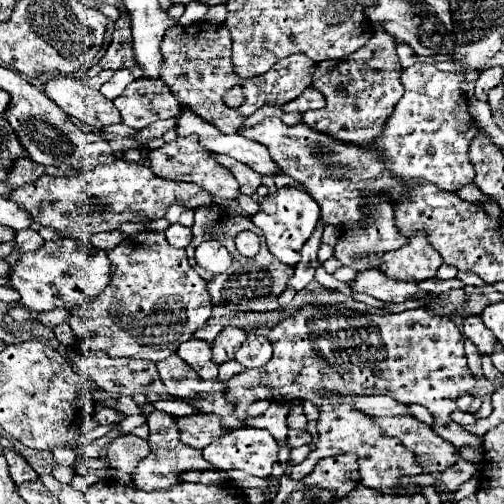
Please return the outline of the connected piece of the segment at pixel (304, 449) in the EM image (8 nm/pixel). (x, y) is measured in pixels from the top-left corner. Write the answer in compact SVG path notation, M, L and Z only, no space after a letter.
M301 446L301 448L293 448L291 454L289 454L289 460L283 462L281 466L287 468L287 466L295 466L295 464L301 464L305 458L307 458L307 452L311 450L311 446Z

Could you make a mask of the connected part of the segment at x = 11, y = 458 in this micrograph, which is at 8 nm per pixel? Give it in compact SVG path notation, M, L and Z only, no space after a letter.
M9 452L9 454L5 454L5 458L7 458L7 466L9 466L9 476L15 486L29 482L29 480L37 480L37 472L27 464L27 460L23 456Z

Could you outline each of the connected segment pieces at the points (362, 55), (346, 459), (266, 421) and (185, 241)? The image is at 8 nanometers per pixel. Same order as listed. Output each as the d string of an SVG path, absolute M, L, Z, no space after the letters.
M373 34L369 40L369 46L363 46L361 50L353 52L347 60L341 62L321 62L315 68L313 76L313 88L325 94L327 106L323 110L309 110L303 114L303 122L331 138L337 138L339 142L355 144L361 148L373 146L375 138L383 134L387 118L393 114L395 104L403 96L403 84L401 84L401 64L393 50L393 38L385 34Z
M339 454L317 462L313 474L303 480L305 484L319 484L321 488L335 490L337 496L345 496L359 484L357 454Z
M277 402L277 404L271 404L269 410L259 416L253 417L246 414L244 417L237 418L230 414L222 417L221 422L225 427L231 429L248 426L269 430L273 434L273 438L279 442L279 446L287 446L287 430L289 430L287 424L285 424L287 412L289 412L289 404Z
M171 224L165 230L165 238L167 238L169 246L173 246L173 248L187 248L191 238L193 238L193 234L191 234L189 228L185 228L181 224Z

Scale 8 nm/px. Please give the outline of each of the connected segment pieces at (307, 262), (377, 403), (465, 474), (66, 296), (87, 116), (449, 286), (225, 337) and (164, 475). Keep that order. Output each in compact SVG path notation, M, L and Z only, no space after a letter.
M319 222L317 228L315 228L315 232L311 234L311 238L305 242L305 246L303 246L303 258L295 266L295 274L287 282L287 288L299 292L299 290L303 290L315 278L315 270L319 266L319 262L317 262L317 250L321 246L323 230L325 230L325 222Z
M367 396L367 398L355 398L355 404L361 412L369 416L411 416L405 404L395 402L389 396Z
M461 460L457 466L445 470L445 474L439 476L441 480L441 488L447 490L447 492L455 492L463 482L467 482L471 478L471 474L475 472L477 468L465 460Z
M59 238L45 242L35 252L25 252L11 274L11 286L21 294L21 304L33 310L53 310L87 306L111 282L111 262L107 254L87 242Z
M57 76L45 84L45 94L67 114L83 124L103 130L111 124L121 124L121 116L111 100L99 90L89 88L83 80Z
M433 278L429 282L421 282L421 290L429 292L429 294L443 294L443 292L449 292L449 290L455 290L455 288L465 288L465 284L457 278L453 278L453 280Z
M227 326L227 328L217 336L217 340L213 342L213 362L223 364L223 362L233 360L235 352L241 348L241 344L243 344L245 338L247 338L247 332L245 332L245 330Z
M151 412L147 418L151 436L149 436L149 446L151 446L151 454L139 462L139 466L133 470L131 480L135 482L135 486L139 486L141 490L159 490L159 488L169 488L175 486L177 482L181 482L179 474L181 468L205 468L205 458L201 456L201 450L193 450L185 444L181 444L181 440L177 438L177 428L173 426L175 418L163 412Z

